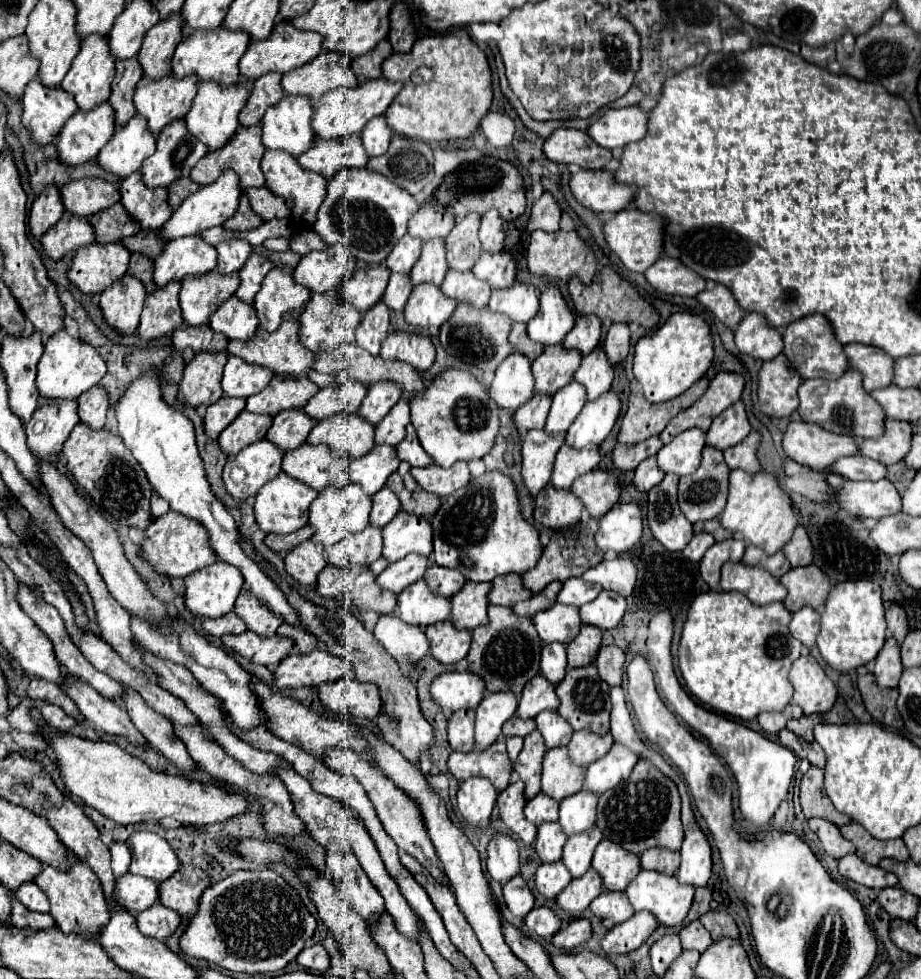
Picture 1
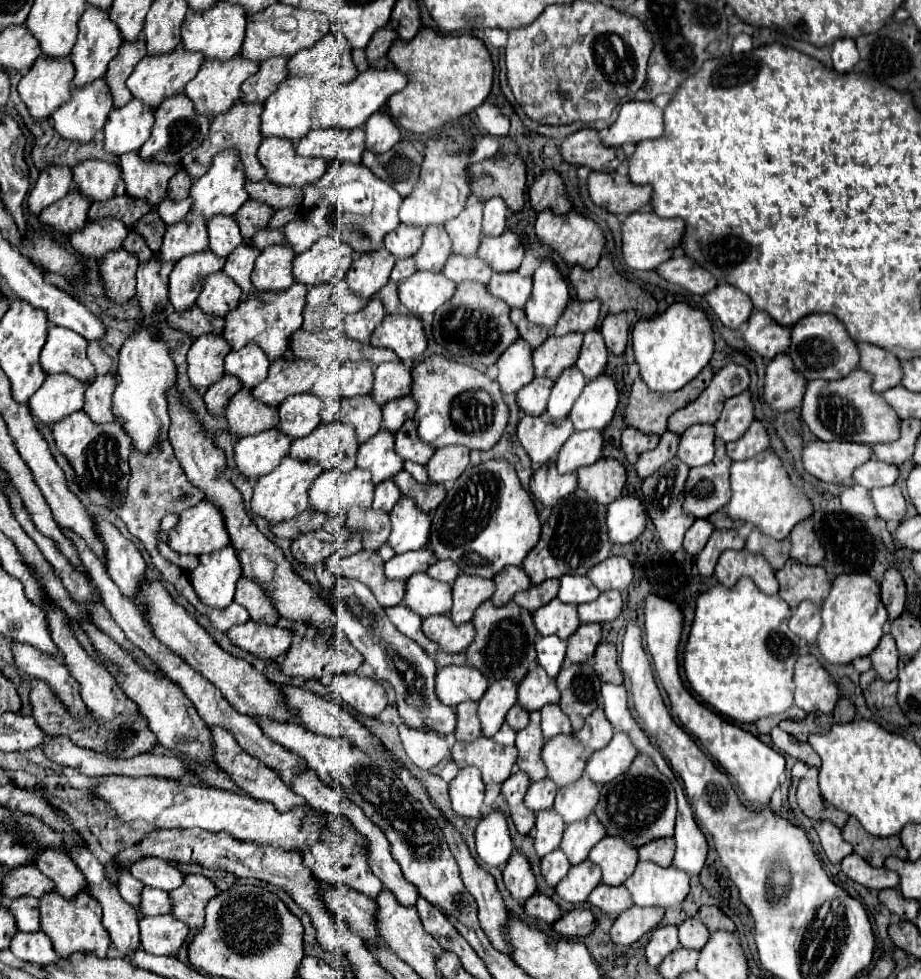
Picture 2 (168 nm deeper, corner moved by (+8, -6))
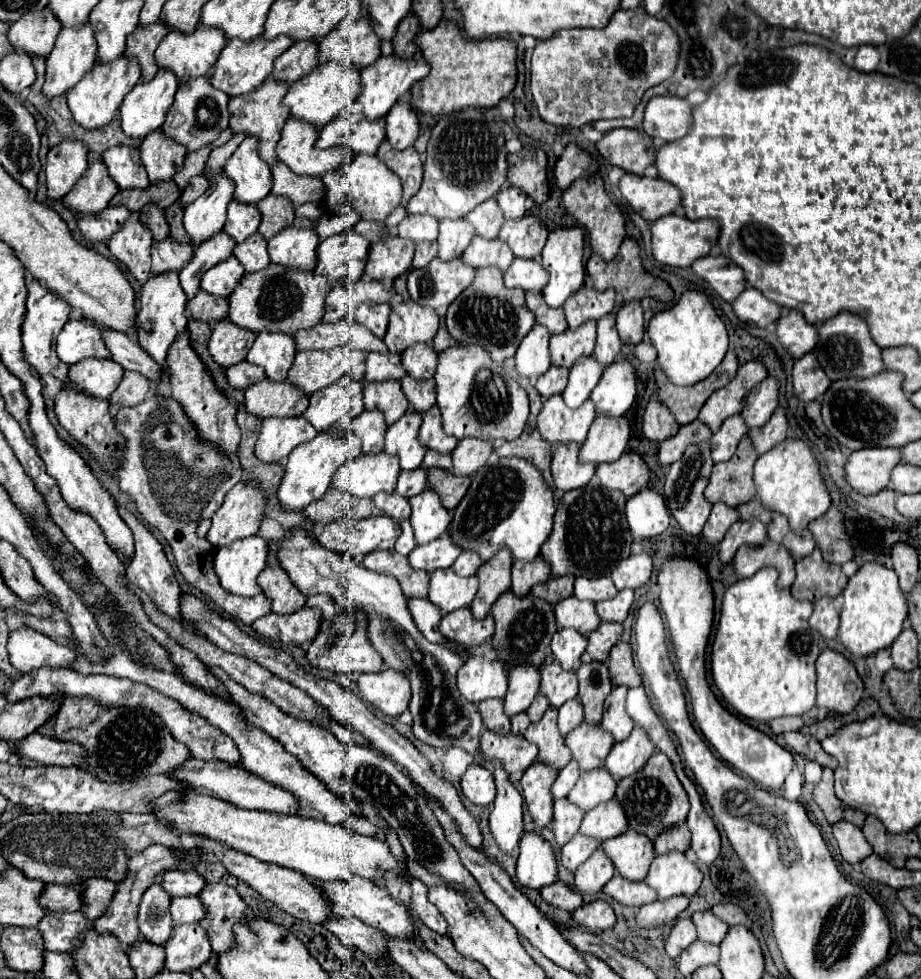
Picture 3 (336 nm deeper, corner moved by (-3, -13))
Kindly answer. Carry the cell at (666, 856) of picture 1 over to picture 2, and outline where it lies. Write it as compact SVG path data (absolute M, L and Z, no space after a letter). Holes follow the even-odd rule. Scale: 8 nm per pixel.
M662 837L658 841L650 841L648 845L638 847L640 861L654 861L658 865L672 865L674 857L674 837Z

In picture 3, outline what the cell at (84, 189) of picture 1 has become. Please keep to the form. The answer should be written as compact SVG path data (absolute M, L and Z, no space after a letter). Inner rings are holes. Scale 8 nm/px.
M109 148L103 152L103 162L107 166L107 172L111 180L119 186L119 190L131 190L131 188L147 188L147 172L139 162L139 150L137 148Z

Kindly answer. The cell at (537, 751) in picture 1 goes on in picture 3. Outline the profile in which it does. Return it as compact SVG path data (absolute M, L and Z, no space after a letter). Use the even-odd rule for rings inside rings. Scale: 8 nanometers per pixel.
M549 708L545 716L531 724L525 732L525 740L539 748L537 760L555 768L563 770L567 762L571 762L571 752L565 746L565 738L557 730L557 710Z

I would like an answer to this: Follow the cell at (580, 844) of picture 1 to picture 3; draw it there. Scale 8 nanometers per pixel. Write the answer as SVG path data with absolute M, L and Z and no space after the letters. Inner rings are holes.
M615 798L605 804L599 804L597 808L593 808L591 812L587 812L583 816L579 832L583 836L591 836L599 844L603 844L609 838L615 838L615 836L621 836L623 832L627 832L625 812L617 804Z

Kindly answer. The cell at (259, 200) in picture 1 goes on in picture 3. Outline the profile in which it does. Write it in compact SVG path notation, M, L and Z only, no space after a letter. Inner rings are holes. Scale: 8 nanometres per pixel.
M277 162L271 168L273 172L273 188L271 194L279 194L289 198L295 206L307 202L321 202L325 196L325 188L319 178L311 176L295 176L285 164Z

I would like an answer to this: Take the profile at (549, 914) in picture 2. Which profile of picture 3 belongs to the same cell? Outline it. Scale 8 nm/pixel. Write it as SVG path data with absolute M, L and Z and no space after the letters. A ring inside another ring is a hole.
M559 880L555 884L551 884L551 886L545 886L541 896L543 896L543 900L547 904L555 906L557 910L565 910L565 912L575 912L579 906L583 906L581 894L569 890L569 886L559 882Z

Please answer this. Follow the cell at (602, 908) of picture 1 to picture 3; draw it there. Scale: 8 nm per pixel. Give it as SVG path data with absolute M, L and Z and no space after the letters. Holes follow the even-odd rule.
M615 874L605 886L603 892L617 900L623 906L643 906L649 902L657 900L657 894L653 888L649 888L645 882L629 882L625 878L621 878L619 874Z

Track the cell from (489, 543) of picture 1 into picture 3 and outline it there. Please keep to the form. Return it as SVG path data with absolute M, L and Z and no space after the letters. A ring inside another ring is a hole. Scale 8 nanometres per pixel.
M501 458L495 466L483 466L475 472L465 498L453 510L449 536L455 546L479 552L483 564L501 548L511 550L513 562L531 562L539 556L539 548L551 534L553 514L553 494L539 470L523 458Z

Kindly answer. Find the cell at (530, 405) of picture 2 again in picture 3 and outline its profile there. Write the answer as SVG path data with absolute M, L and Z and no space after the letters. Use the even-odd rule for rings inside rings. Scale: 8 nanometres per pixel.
M551 366L543 376L539 376L535 388L537 392L541 394L543 400L551 398L551 396L557 396L565 390L567 386L567 370L565 368L557 368L557 366Z

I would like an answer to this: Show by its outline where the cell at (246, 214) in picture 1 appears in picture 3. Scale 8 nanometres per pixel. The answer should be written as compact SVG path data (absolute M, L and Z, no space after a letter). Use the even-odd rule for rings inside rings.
M265 196L257 204L261 212L261 224L259 224L259 234L269 240L283 228L289 228L293 224L293 202L283 198L283 196Z

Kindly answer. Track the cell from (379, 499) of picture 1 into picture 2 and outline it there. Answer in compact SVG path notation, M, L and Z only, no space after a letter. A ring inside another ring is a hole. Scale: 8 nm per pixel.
M392 479L382 481L380 485L376 485L376 495L374 495L374 509L384 509L384 511L392 511L392 507L396 505L396 501L402 497L400 489L396 487L396 483Z

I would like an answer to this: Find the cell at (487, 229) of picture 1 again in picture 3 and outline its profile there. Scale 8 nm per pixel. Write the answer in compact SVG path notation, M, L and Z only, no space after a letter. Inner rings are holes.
M509 186L509 188L505 188L503 192L499 192L497 202L499 202L499 208L503 210L505 220L519 220L519 218L525 216L527 196L525 196L521 190Z

